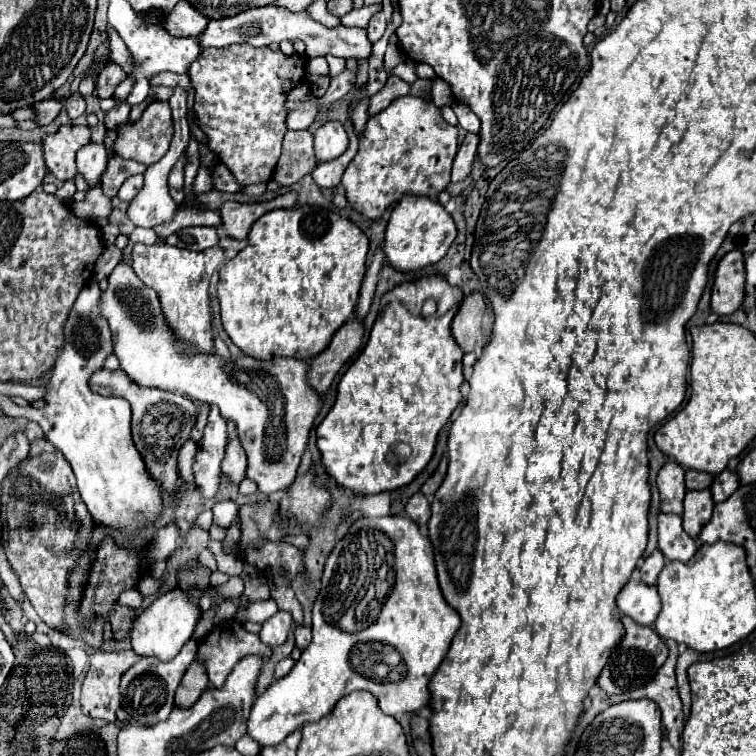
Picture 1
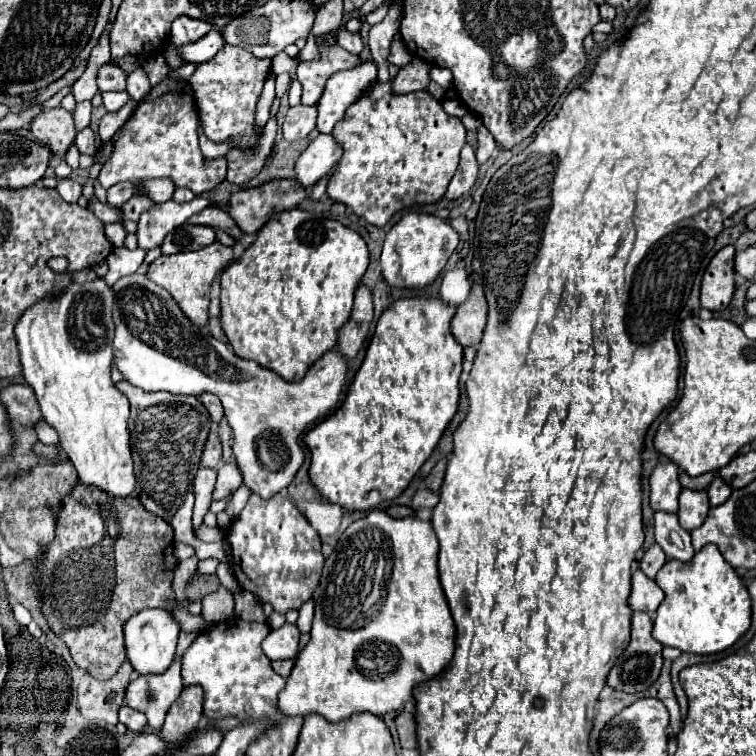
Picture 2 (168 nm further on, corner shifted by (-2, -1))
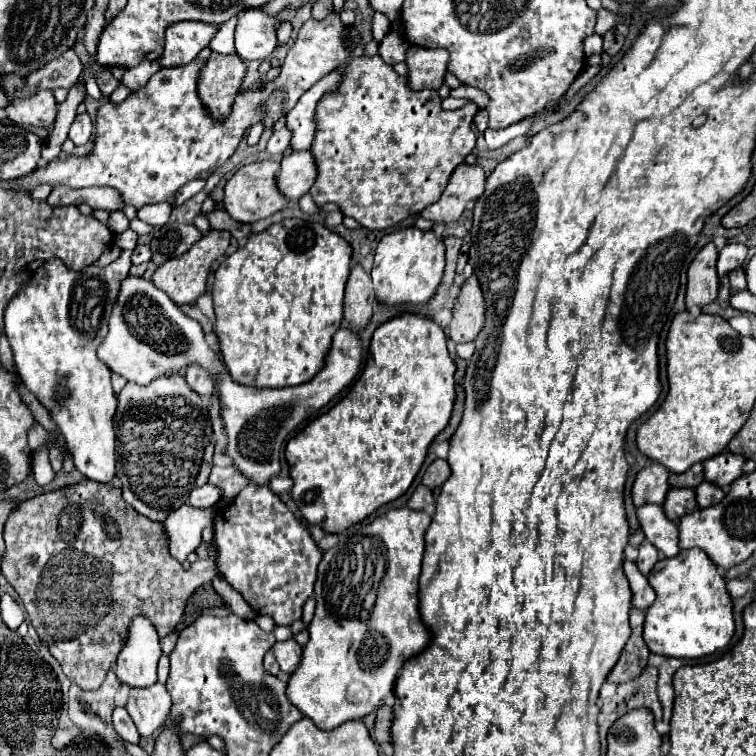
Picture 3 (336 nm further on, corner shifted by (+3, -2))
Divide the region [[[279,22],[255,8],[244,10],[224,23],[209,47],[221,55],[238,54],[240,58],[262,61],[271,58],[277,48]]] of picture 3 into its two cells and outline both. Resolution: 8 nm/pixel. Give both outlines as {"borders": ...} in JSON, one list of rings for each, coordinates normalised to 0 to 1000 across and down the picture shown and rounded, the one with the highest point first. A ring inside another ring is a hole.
{"borders":[[[[337,11],[316,19],[311,37],[312,71],[323,78],[347,81],[358,77],[366,63],[369,29],[358,20]]],[[[310,20],[296,30],[292,30],[291,40],[280,50],[276,62],[282,69],[292,73],[306,73],[312,70],[311,65],[311,37],[316,20]]]]}

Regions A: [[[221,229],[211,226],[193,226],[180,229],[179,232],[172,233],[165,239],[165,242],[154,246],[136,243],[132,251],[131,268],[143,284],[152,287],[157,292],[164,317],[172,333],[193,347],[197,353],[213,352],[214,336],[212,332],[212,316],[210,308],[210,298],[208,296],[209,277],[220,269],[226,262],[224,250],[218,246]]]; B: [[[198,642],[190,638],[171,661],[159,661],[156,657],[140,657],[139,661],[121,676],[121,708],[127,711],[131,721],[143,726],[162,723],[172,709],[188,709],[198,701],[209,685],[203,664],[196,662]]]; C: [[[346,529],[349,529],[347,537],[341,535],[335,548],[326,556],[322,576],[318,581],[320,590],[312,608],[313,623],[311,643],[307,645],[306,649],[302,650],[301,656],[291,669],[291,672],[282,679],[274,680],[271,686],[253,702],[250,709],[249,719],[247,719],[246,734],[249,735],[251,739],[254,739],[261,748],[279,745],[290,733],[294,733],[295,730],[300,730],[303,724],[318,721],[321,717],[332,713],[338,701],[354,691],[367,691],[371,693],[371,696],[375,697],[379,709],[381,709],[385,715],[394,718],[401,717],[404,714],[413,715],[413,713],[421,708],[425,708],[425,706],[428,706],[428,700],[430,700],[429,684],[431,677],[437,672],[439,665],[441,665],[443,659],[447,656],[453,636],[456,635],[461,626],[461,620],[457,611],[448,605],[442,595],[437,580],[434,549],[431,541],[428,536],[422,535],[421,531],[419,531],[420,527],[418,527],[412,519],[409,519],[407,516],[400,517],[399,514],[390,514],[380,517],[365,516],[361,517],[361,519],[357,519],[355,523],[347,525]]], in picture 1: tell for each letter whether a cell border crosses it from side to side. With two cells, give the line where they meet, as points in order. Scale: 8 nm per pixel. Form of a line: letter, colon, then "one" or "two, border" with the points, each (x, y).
A: two, border (163, 243), (190, 250), (203, 250), (211, 246), (217, 246)
B: two, border (195, 660), (186, 668), (180, 683), (174, 690), (173, 703), (175, 706)
C: one

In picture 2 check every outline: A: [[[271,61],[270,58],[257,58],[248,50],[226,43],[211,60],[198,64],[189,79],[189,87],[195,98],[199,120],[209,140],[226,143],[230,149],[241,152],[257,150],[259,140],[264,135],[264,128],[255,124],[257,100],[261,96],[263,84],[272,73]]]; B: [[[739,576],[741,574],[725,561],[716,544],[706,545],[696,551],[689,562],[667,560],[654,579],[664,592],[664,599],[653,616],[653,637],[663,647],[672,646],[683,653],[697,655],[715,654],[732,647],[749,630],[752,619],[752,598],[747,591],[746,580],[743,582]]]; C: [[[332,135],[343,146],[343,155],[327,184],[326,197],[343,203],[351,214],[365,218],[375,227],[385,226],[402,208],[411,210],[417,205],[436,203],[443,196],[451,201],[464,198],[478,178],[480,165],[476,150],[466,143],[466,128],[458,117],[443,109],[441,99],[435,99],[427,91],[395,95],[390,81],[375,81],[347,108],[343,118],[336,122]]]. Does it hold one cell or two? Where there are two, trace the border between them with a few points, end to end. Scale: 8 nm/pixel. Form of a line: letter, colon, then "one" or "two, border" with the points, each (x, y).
A: one
B: one
C: two, border (466, 143), (459, 152), (457, 165), (444, 195)

